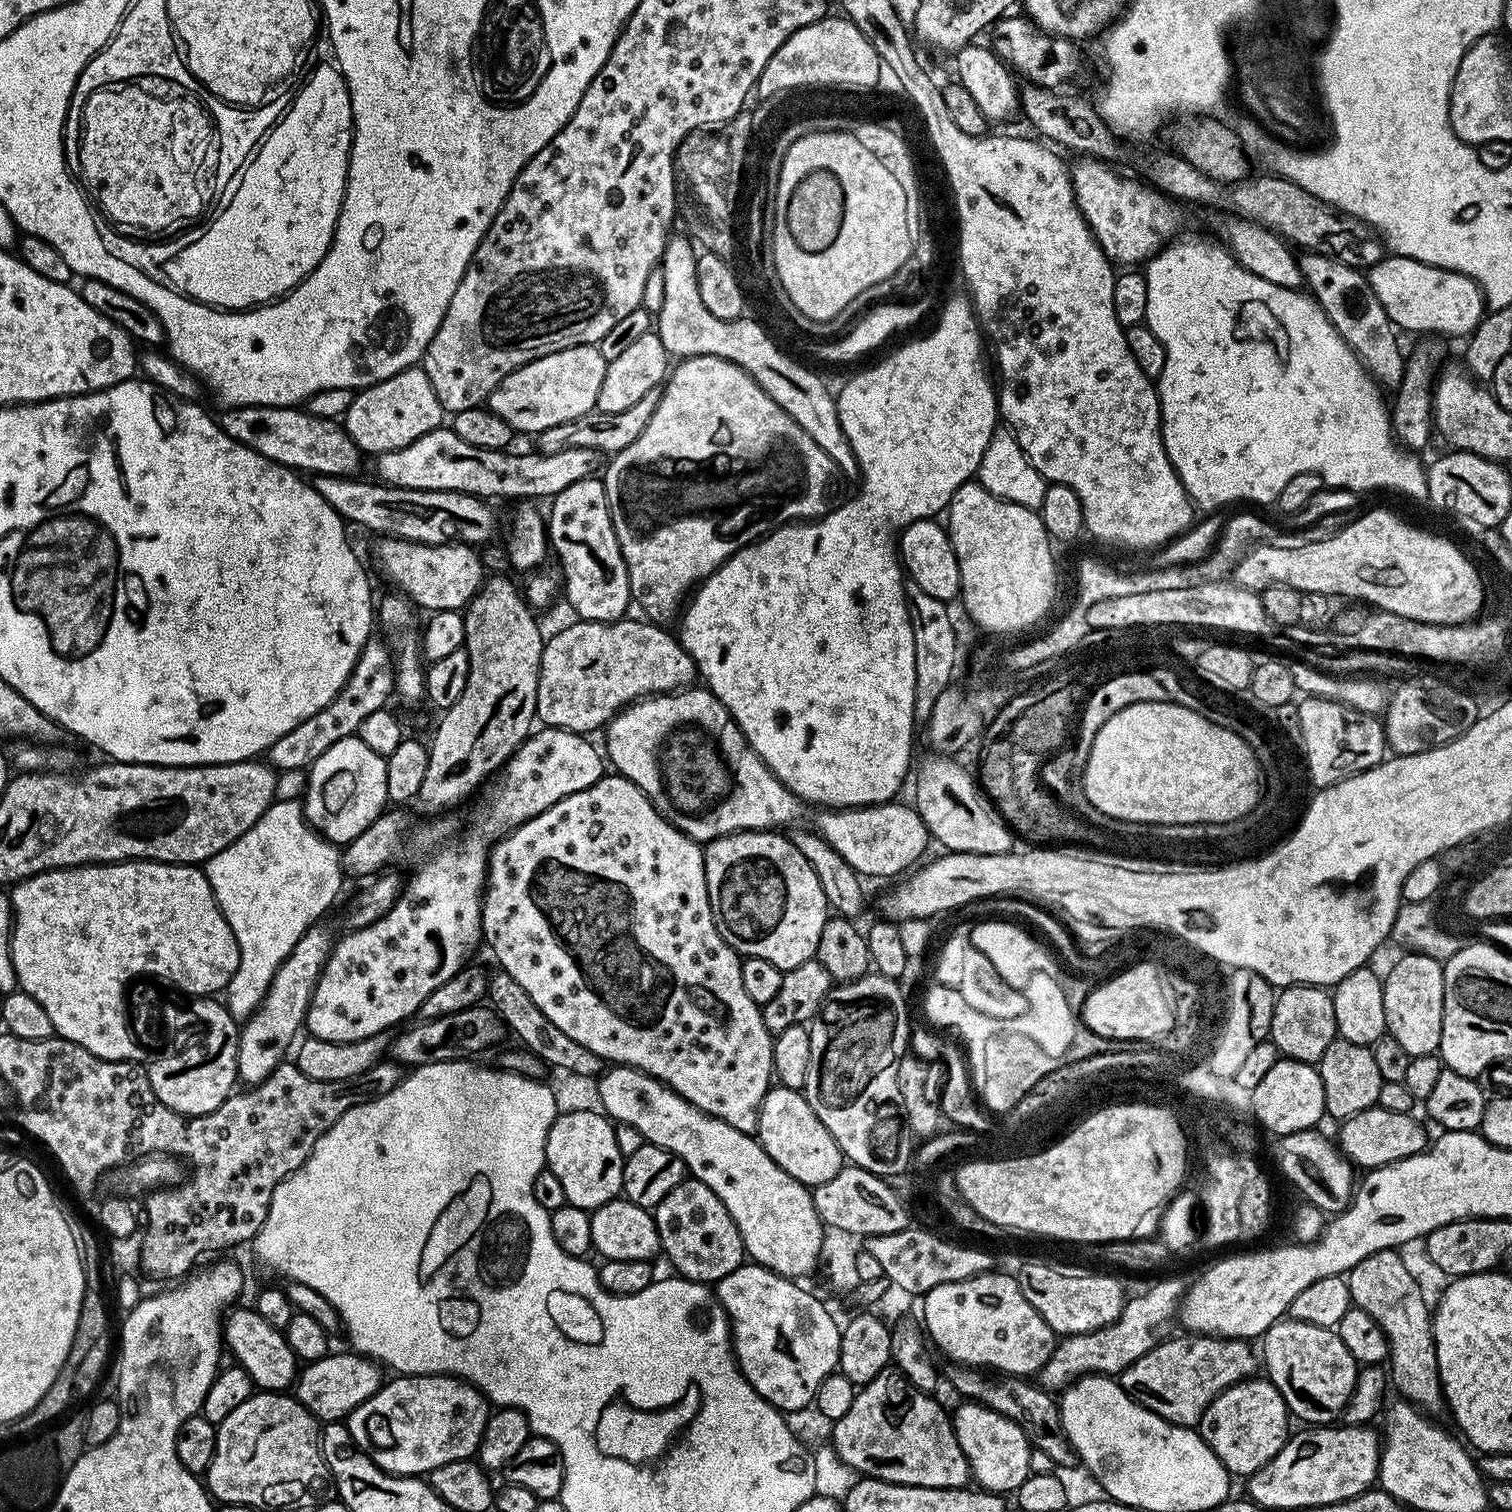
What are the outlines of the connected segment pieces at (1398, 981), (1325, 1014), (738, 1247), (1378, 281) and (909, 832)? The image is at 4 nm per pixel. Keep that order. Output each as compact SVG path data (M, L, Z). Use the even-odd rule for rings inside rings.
M1413 952L1401 955L1401 960L1383 977L1386 1002L1386 1032L1394 1037L1408 1056L1431 1056L1439 1053L1444 1013L1444 965L1434 958Z
M1292 984L1279 989L1270 1022L1270 1039L1281 1057L1315 1065L1326 1054L1326 1046L1338 1039L1331 995L1315 984Z
M685 1178L681 1184L674 1186L674 1190L670 1190L670 1194L666 1194L666 1198L662 1198L660 1205L655 1208L654 1219L663 1255L668 1255L669 1262L677 1268L673 1269L685 1280L696 1280L699 1284L712 1286L745 1263L742 1234L734 1218L730 1218L730 1210L726 1210L718 1194L714 1194L714 1190L710 1190L710 1186L706 1186L701 1180Z
M1388 254L1367 269L1366 275L1370 290L1374 290L1374 294L1378 294L1378 302L1382 302L1382 310L1386 310L1397 329L1403 331L1405 328L1408 332L1435 334L1440 338L1467 338L1486 314L1484 293L1480 291L1480 285L1469 276L1452 272L1448 268L1430 266L1409 256Z
M900 803L821 811L818 825L820 837L830 842L830 846L838 850L838 854L842 854L842 858L846 858L846 862L850 862L852 869L859 872L861 877L896 876L904 871L907 873L917 863L915 860L927 850L930 837L926 822L922 822L915 807L911 803Z

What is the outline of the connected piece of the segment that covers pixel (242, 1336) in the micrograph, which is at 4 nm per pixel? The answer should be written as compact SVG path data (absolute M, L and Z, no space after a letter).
M236 1306L227 1313L222 1324L222 1340L232 1351L237 1365L250 1374L253 1385L265 1392L284 1392L293 1387L298 1375L298 1361L290 1342L286 1342L283 1331L268 1325L251 1307Z

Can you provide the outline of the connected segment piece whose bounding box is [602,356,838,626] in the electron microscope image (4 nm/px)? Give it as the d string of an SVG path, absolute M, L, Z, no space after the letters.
M689 356L681 359L680 364L671 369L670 379L666 387L660 392L660 405L650 414L650 422L646 422L646 430L626 450L615 453L607 461L606 467L602 472L604 489L606 490L606 502L610 506L610 518L614 522L614 534L618 538L618 546L622 550L622 558L626 562L628 571L628 585L632 591L632 600L641 608L643 615L649 621L661 626L668 626L677 619L678 613L685 607L690 593L699 585L700 581L705 580L718 566L722 566L736 552L742 548L747 548L749 544L756 543L757 540L768 535L776 528L782 528L785 524L793 522L815 522L821 516L827 516L832 511L836 500L836 476L838 469L836 463L734 362L726 362L722 358L713 356Z

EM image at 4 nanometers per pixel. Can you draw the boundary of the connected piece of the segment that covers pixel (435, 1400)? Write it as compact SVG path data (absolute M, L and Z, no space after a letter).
M397 1375L392 1379L346 1417L348 1433L360 1451L393 1476L423 1477L446 1462L475 1457L490 1404L473 1384L455 1376Z

